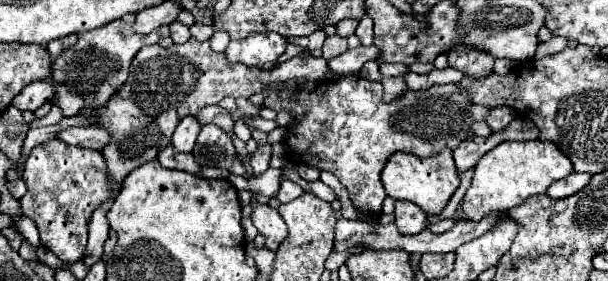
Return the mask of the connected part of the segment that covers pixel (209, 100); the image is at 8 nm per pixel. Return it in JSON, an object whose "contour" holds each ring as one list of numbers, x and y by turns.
{"contour":[[194,37,182,45,172,45,168,49,160,45,144,45,132,61,130,79,126,87,114,99,110,107,94,111,100,115,100,127,106,127,114,135,114,143,102,151,112,183,120,183,130,171,154,159,154,155,170,143,170,133,180,119,196,113,206,105,216,105,224,97,252,97,260,93,266,83,274,81,314,81,320,83,328,73,328,61,324,57,292,57,280,63,272,71,250,69,246,65,232,65,224,53,214,53,210,43,196,41]]}

